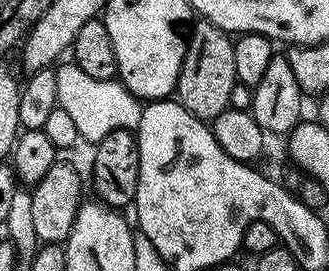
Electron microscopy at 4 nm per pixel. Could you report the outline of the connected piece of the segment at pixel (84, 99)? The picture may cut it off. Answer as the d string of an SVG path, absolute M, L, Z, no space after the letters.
M72 63L58 64L56 70L59 83L57 104L63 111L67 111L67 115L71 115L78 138L82 142L99 142L103 139L103 135L111 135L111 131L136 130L144 106L129 88L121 84L120 80L91 79L91 75L86 75L78 65Z

